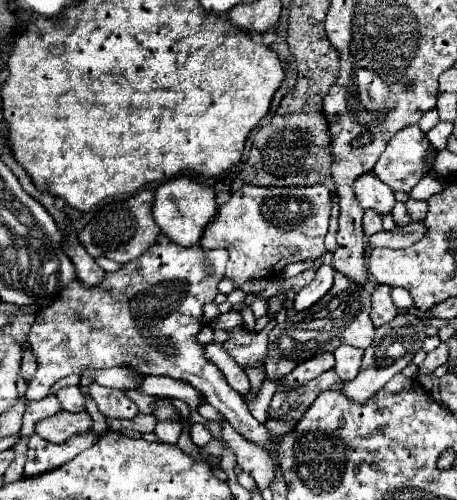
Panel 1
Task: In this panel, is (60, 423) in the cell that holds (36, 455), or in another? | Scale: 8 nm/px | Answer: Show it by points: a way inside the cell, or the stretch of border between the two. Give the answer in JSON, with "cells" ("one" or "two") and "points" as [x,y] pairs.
{"cells":"two","points":[[35,433],[39,434],[43,439],[46,439],[50,442],[65,443],[72,436],[81,435],[81,433],[91,430]]}

